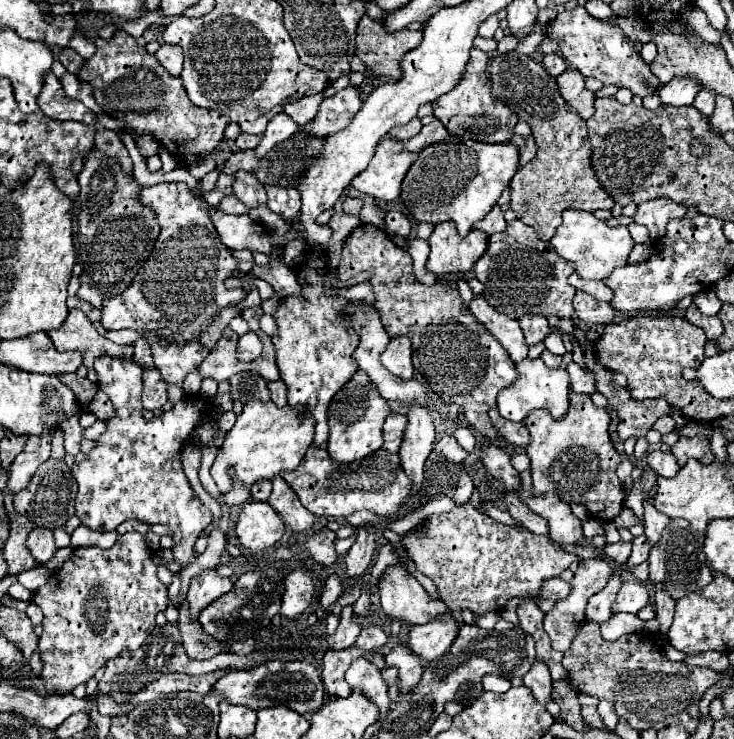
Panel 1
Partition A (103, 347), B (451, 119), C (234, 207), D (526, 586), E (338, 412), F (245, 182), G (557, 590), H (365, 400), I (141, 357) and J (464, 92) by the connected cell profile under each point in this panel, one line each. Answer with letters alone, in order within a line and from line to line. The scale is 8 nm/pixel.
A
B J
C
D
E H
F
G
I

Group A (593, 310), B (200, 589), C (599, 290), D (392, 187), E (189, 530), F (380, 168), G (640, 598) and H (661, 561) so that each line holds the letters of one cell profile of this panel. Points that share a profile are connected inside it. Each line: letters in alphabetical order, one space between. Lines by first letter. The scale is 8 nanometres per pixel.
A
B
C
D F
E
G
H

